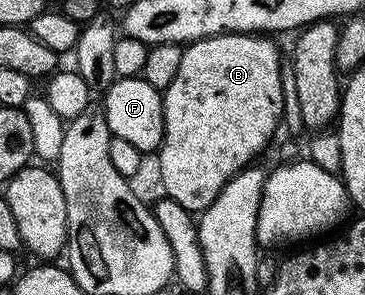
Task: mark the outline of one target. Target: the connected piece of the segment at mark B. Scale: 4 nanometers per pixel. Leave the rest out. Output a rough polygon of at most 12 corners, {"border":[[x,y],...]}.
{"border":[[259,35],[183,47],[162,92],[166,198],[202,213],[283,117]]}

